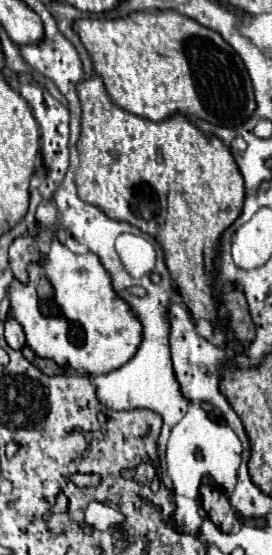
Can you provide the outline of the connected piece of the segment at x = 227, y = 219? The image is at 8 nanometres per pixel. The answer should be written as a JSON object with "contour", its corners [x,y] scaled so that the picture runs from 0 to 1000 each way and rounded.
{"contour":[[[331,139],[331,142],[309,142],[279,153],[279,168],[287,168],[287,178],[294,178],[294,189],[301,189],[301,214],[294,214],[294,247],[287,247],[287,258],[279,258],[279,268],[287,268],[287,308],[279,308],[279,337],[287,337],[287,355],[309,362],[309,366],[331,366],[346,373],[360,373],[390,391],[419,395],[419,398],[463,398],[493,409],[507,409],[515,416],[559,423],[603,449],[603,470],[610,470],[610,481],[632,495],[632,506],[654,521],[654,528],[669,532],[684,553],[699,557],[699,568],[706,575],[765,575],[779,582],[794,582],[794,557],[787,557],[787,542],[779,542],[779,528],[772,528],[772,514],[787,506],[787,459],[794,459],[794,445],[801,445],[801,431],[816,423],[816,416],[853,405],[868,398],[868,391],[882,387],[882,377],[890,377],[890,366],[897,366],[897,323],[882,319],[882,308],[875,308],[875,297],[860,290],[860,283],[846,286],[846,268],[831,265],[831,258],[816,250],[801,250],[794,243],[757,243],[743,240],[721,225],[706,225],[676,207],[662,204],[640,204],[618,211],[618,218],[551,218],[551,214],[522,214],[507,207],[493,207],[441,193],[426,193],[390,164],[382,164],[382,153],[368,146],[368,139]]]}

